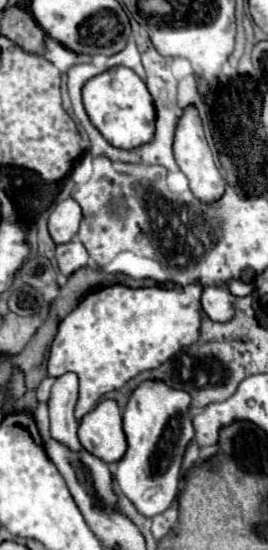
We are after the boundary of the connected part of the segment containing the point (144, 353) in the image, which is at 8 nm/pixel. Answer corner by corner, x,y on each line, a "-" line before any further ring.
193,281
179,289
131,289
115,283
89,293
81,305
59,323
49,353
47,375
61,377
71,371
79,377
77,419
91,411
105,393
123,387
141,371
163,365
173,353
197,341
203,319
203,287
201,281

